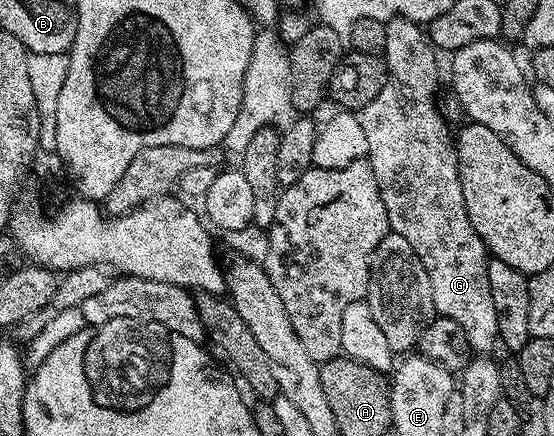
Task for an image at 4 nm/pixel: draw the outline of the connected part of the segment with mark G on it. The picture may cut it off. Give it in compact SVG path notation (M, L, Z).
M396 16L396 17L391 18L390 21L385 22L385 27L386 27L386 45L385 45L385 48L383 50L383 58L384 58L385 64L387 66L387 72L388 72L387 81L386 81L386 84L384 85L383 89L381 89L379 95L377 95L377 97L375 97L375 99L373 99L373 101L371 101L371 103L366 105L365 108L363 108L363 110L361 110L359 113L359 116L361 118L361 122L363 123L364 135L367 138L367 147L368 147L367 160L370 164L370 169L372 171L372 174L375 175L378 200L381 201L384 205L386 224L388 225L388 228L390 229L390 232L402 235L403 239L407 240L407 243L410 243L411 249L413 251L415 251L415 253L417 255L419 255L420 262L423 263L424 270L427 271L428 279L431 282L432 301L433 301L434 312L438 316L451 318L452 321L459 323L461 329L464 331L464 333L466 335L466 341L470 347L470 350L472 352L475 352L476 354L479 354L479 355L487 355L487 354L490 354L491 352L494 352L493 349L495 347L498 348L499 340L500 340L500 337L498 335L498 320L496 318L495 305L493 304L493 302L491 300L490 284L487 280L486 267L487 267L488 262L489 262L489 252L488 252L488 249L486 248L485 244L483 243L483 241L480 239L478 232L475 231L475 229L471 226L470 217L467 215L466 207L465 207L465 204L463 203L463 191L462 191L461 177L460 177L460 173L458 171L456 146L453 144L452 134L450 133L450 135L449 135L449 131L445 125L445 121L444 121L444 119L443 119L443 117L442 117L442 115L441 115L441 113L440 113L440 111L439 111L439 109L435 103L435 93L437 91L437 85L439 83L439 73L437 71L437 59L435 57L435 55L437 55L437 53L436 53L436 50L434 49L433 45L430 44L430 40L427 36L426 30L424 28L422 28L422 26L420 24L418 24L418 22L408 21L405 17Z

